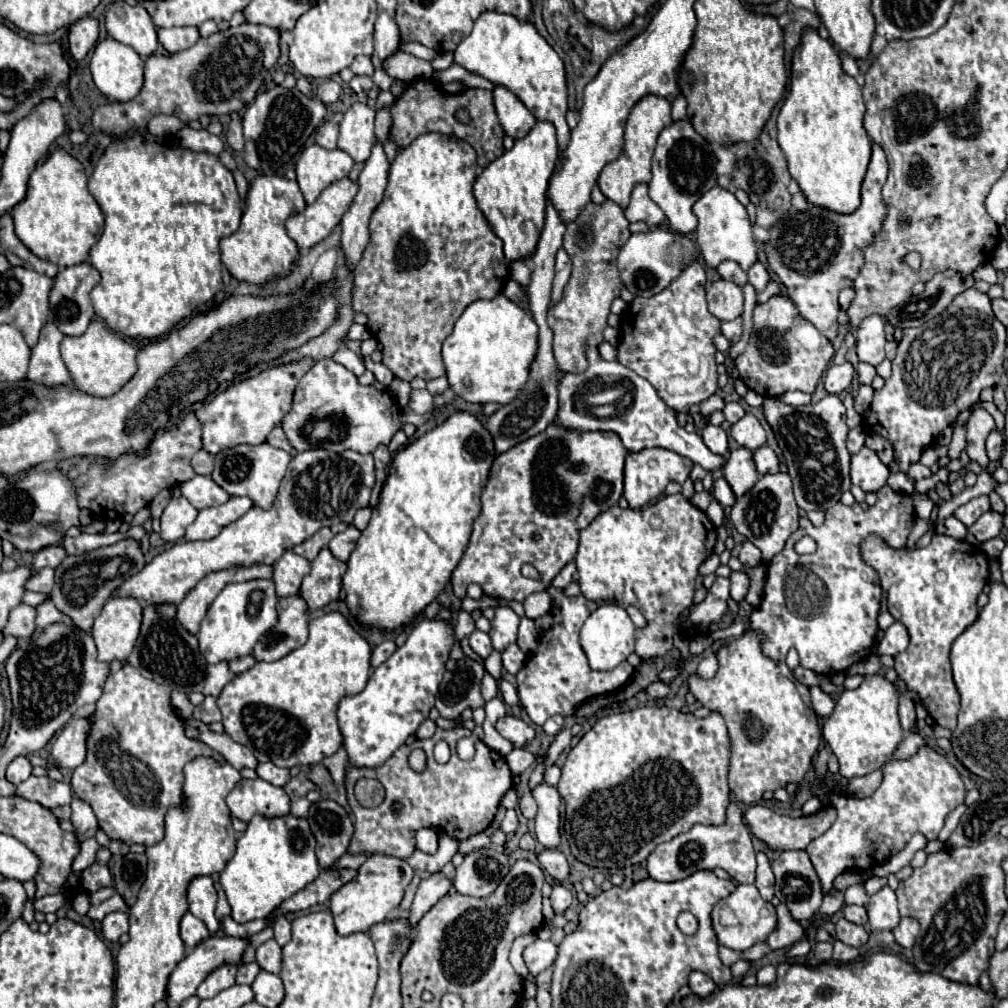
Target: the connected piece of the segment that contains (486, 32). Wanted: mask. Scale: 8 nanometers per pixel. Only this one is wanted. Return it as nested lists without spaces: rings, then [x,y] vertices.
[[[483,12],[473,26],[473,32],[457,46],[455,62],[465,70],[491,80],[495,86],[511,90],[537,120],[547,120],[557,128],[559,152],[571,140],[571,130],[565,122],[567,114],[567,80],[559,54],[545,42],[533,24],[521,24],[517,18],[499,12]]]

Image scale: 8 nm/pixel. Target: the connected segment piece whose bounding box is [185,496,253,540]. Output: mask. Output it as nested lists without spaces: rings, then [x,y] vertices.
[[[237,496],[237,498],[229,498],[221,506],[203,508],[199,512],[199,516],[195,518],[195,522],[187,528],[185,540],[209,540],[209,538],[215,538],[227,524],[241,518],[251,506],[253,506],[253,502],[249,498]]]

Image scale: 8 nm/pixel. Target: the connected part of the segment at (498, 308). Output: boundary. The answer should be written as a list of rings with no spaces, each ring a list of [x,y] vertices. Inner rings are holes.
[[[503,294],[493,300],[471,302],[455,330],[443,342],[443,360],[451,390],[467,402],[509,404],[523,390],[529,366],[537,352],[537,324]]]

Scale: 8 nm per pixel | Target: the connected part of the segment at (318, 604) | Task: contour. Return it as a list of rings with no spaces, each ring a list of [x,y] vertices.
[[[323,548],[319,556],[311,562],[311,572],[303,578],[301,596],[307,600],[311,612],[327,606],[337,600],[341,594],[341,576],[345,574],[347,564],[331,554],[329,548]]]

